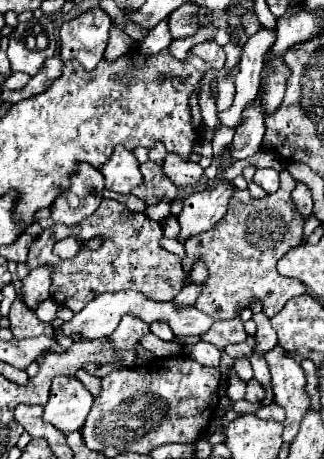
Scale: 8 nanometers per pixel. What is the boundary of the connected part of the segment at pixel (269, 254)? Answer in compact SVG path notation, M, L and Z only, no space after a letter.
M283 169L279 191L263 199L253 199L249 189L235 187L225 219L221 219L221 223L209 233L201 233L193 241L185 243L185 257L181 261L183 271L189 275L195 259L201 259L209 271L209 277L203 281L203 291L195 301L199 311L211 315L213 319L233 319L253 301L261 301L263 313L273 317L289 299L307 293L303 283L293 283L291 279L281 277L275 269L277 259L281 259L285 251L299 247L303 241L305 219L291 201L295 185L293 177Z

